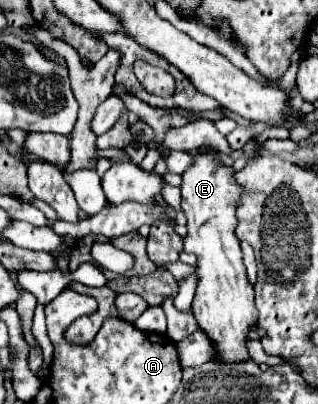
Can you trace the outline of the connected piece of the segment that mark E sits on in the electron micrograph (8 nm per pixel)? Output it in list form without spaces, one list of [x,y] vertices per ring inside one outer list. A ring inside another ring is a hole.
[[[200,146],[192,156],[192,166],[182,174],[182,212],[186,216],[184,252],[196,256],[196,294],[192,312],[200,328],[216,340],[220,360],[242,362],[248,360],[246,334],[256,324],[254,290],[248,282],[246,268],[242,264],[240,242],[234,236],[236,228],[236,204],[244,194],[244,188],[234,178],[234,168],[224,166],[216,148]]]

